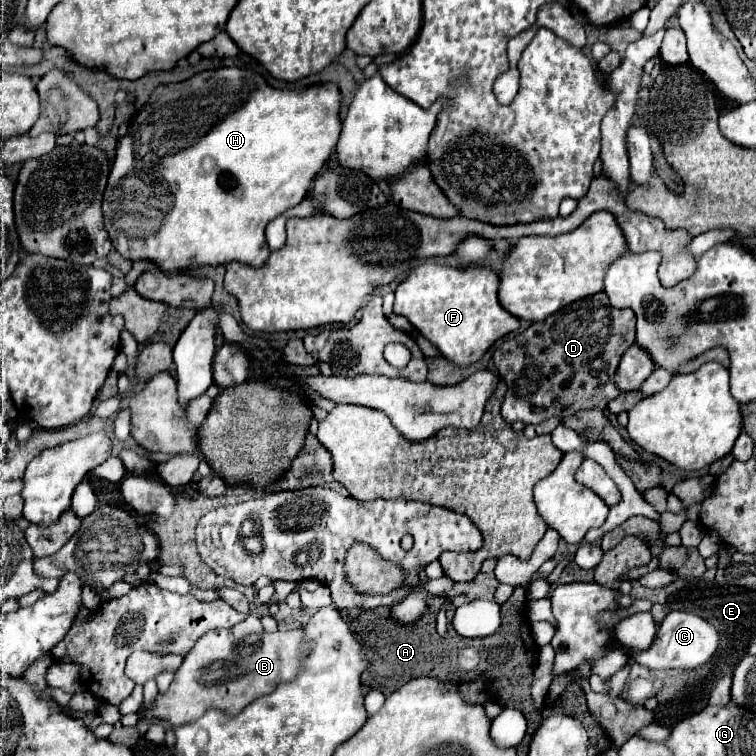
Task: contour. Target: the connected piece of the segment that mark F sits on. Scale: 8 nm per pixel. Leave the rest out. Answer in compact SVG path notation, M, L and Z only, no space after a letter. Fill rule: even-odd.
M423 262L417 266L395 290L395 314L405 316L429 342L437 344L441 354L457 366L469 366L481 360L481 356L505 334L519 328L519 318L509 314L497 298L499 274L489 266L453 268L437 262Z

